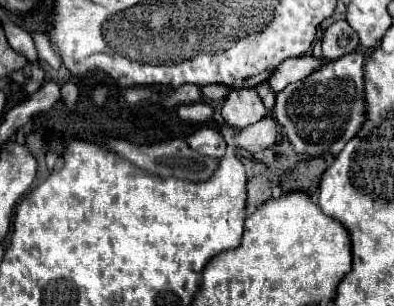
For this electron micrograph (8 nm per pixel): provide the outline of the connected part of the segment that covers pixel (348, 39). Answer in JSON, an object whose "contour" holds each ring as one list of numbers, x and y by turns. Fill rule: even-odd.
{"contour":[[333,22,325,34,323,34,323,56,327,60,337,60,349,52,355,52,359,48,357,32,345,22]]}

